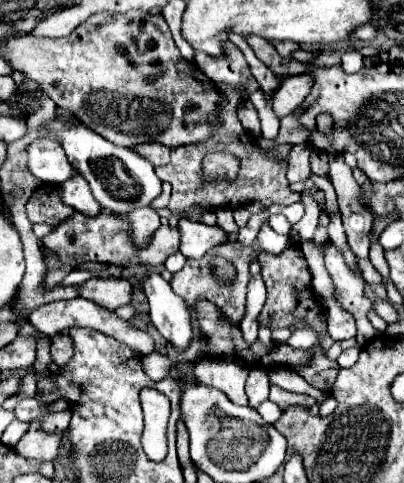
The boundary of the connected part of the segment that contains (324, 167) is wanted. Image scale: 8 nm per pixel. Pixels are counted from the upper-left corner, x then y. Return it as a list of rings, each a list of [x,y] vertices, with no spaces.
[[[312,150],[312,172],[316,176],[322,176],[322,178],[328,178],[328,154],[322,152],[322,150]]]

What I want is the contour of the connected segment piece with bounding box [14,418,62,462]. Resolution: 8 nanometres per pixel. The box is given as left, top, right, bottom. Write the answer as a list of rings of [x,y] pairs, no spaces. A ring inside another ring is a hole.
[[[40,418],[32,422],[30,430],[22,436],[22,440],[16,444],[16,454],[28,460],[38,462],[54,462],[58,454],[62,434],[46,434],[40,430]]]

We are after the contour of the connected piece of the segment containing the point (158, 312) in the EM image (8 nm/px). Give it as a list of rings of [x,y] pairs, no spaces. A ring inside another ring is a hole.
[[[144,286],[150,304],[150,318],[156,330],[178,350],[186,350],[192,340],[190,306],[168,286]]]

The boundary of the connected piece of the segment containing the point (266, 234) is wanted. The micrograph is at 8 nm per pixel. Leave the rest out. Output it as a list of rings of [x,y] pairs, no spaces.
[[[268,220],[262,224],[262,230],[260,230],[260,234],[258,234],[258,242],[260,242],[260,246],[264,248],[264,250],[268,250],[268,252],[280,252],[282,248],[284,248],[284,242],[288,240],[288,236],[280,236],[280,234],[276,234],[270,226],[268,226]]]

